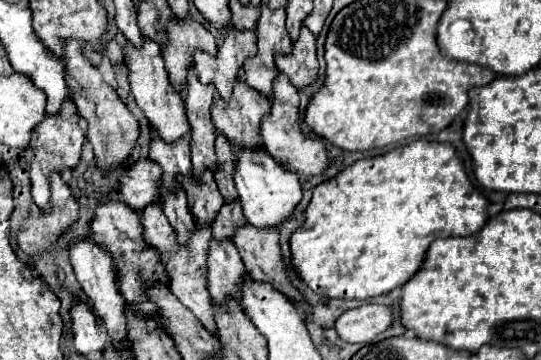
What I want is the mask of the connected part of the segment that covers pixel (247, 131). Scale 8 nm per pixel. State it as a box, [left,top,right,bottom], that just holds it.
[211,78,271,150]

